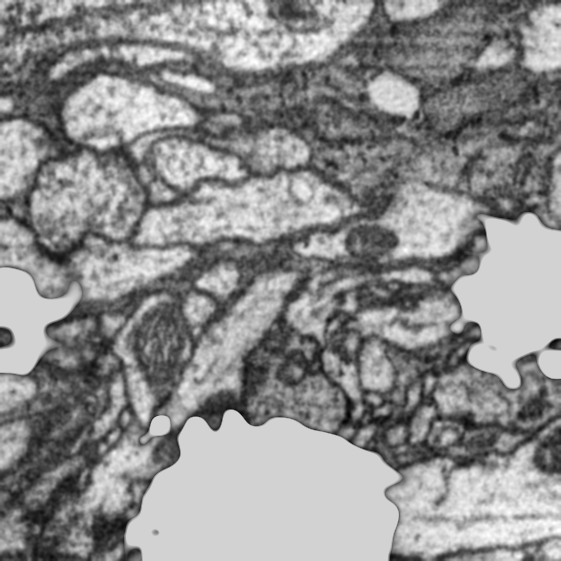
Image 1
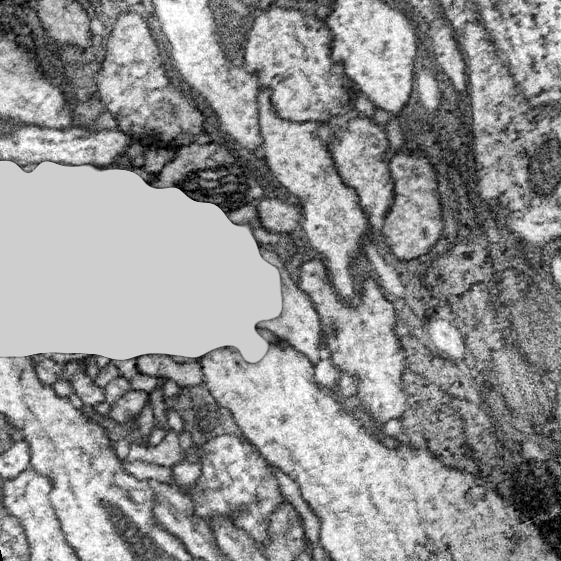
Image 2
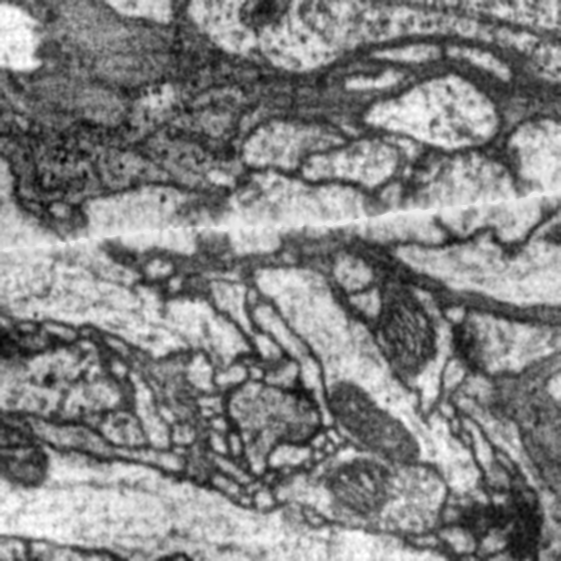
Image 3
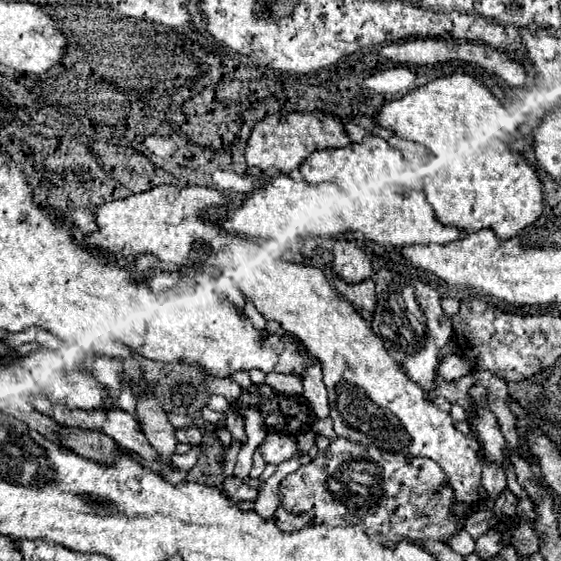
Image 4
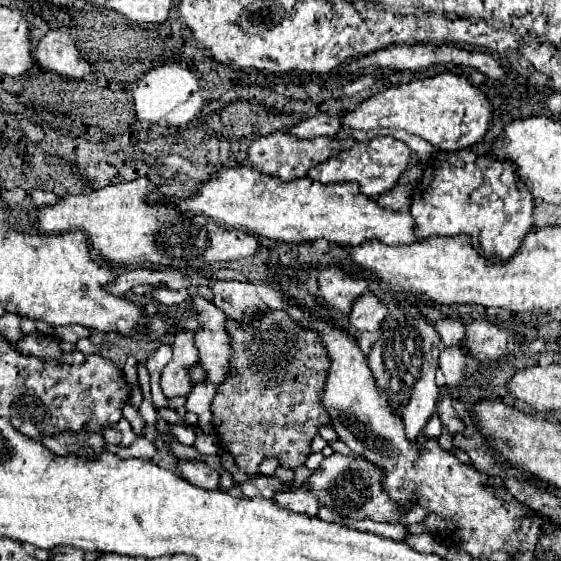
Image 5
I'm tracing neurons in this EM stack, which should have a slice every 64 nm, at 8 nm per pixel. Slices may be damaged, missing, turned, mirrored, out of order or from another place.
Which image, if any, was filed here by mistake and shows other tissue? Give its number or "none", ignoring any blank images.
none

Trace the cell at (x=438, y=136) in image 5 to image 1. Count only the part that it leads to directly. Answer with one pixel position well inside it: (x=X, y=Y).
(x=108, y=111)

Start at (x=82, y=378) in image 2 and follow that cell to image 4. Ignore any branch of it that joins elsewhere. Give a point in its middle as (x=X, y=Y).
(x=234, y=487)

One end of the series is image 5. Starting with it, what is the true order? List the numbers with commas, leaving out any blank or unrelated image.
5, 1, 3, 4, 2

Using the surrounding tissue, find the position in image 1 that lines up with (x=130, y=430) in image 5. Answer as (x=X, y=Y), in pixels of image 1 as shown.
(x=430, y=430)

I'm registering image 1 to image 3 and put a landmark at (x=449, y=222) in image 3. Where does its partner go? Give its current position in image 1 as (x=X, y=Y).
(x=121, y=226)

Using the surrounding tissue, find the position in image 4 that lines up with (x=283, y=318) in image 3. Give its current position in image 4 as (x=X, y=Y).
(x=281, y=315)

